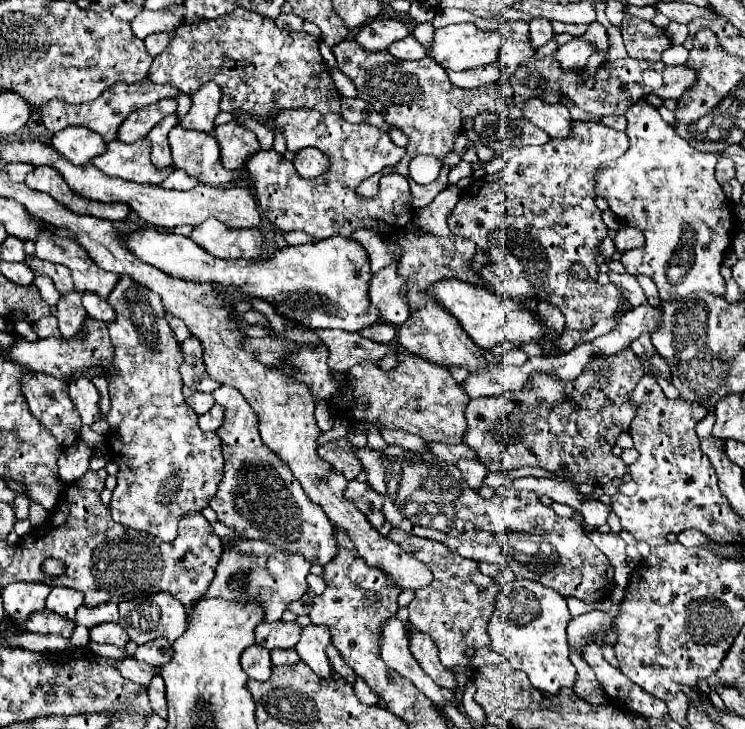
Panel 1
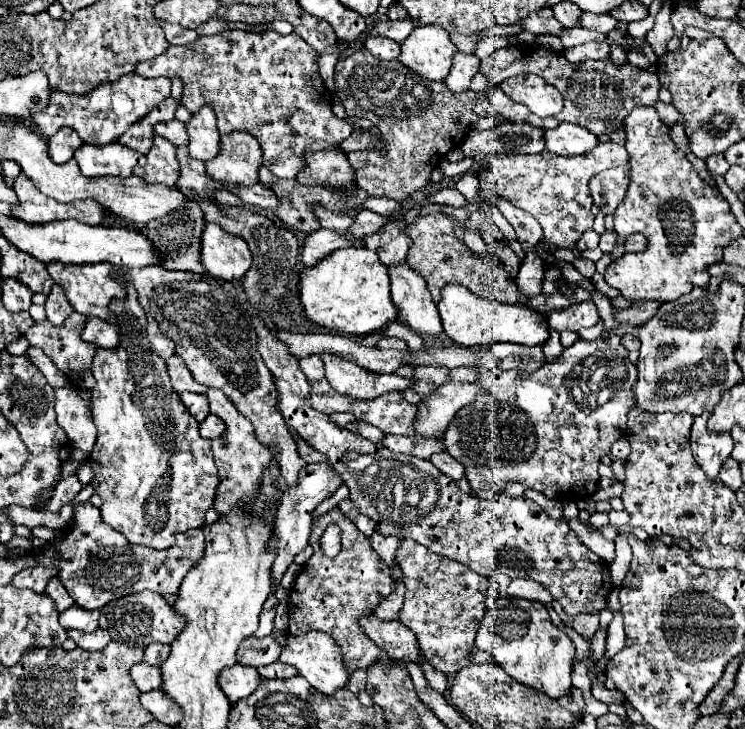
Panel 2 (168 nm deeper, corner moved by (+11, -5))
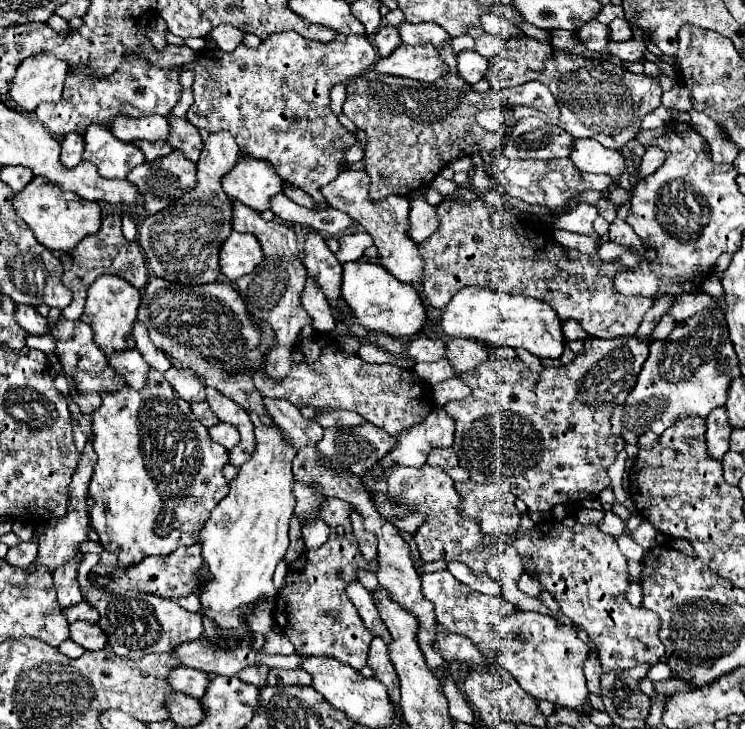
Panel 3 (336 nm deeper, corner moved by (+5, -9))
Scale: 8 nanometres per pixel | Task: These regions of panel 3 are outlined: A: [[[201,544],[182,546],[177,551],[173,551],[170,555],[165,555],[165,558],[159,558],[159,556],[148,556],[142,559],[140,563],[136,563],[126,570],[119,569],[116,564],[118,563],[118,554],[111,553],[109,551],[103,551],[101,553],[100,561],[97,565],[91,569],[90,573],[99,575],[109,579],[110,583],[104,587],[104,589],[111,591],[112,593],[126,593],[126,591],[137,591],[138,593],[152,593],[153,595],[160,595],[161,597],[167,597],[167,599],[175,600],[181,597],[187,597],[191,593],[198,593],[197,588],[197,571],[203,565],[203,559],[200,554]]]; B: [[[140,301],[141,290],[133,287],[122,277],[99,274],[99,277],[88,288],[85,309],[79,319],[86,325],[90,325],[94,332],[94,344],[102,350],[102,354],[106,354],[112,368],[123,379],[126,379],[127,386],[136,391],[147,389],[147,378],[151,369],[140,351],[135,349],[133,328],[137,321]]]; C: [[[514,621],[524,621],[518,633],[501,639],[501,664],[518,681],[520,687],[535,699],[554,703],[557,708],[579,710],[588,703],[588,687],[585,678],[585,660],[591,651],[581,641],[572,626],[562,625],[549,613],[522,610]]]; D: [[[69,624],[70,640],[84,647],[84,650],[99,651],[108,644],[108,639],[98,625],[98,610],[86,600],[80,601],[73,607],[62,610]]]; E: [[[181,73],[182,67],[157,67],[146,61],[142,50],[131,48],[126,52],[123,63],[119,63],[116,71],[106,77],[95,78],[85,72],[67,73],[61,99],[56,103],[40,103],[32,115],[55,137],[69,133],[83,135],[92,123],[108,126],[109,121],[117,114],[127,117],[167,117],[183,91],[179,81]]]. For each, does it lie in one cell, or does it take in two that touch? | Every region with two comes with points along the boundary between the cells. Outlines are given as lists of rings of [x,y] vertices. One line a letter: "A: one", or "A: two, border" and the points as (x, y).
A: one
B: two, border (135, 349), (120, 352), (106, 355)
C: one
D: two, border (69, 624), (74, 620), (80, 619), (97, 624)
E: one

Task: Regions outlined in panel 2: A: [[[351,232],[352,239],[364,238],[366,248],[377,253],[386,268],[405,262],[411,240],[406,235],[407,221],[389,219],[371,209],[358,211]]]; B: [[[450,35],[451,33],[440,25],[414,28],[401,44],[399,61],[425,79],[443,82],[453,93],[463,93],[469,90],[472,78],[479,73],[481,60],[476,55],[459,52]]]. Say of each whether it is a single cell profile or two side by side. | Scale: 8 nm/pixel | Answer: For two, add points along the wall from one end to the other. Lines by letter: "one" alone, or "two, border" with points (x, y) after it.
A: two, border (389, 219), (380, 230), (362, 237)
B: two, border (458, 51), (450, 67), (443, 82)

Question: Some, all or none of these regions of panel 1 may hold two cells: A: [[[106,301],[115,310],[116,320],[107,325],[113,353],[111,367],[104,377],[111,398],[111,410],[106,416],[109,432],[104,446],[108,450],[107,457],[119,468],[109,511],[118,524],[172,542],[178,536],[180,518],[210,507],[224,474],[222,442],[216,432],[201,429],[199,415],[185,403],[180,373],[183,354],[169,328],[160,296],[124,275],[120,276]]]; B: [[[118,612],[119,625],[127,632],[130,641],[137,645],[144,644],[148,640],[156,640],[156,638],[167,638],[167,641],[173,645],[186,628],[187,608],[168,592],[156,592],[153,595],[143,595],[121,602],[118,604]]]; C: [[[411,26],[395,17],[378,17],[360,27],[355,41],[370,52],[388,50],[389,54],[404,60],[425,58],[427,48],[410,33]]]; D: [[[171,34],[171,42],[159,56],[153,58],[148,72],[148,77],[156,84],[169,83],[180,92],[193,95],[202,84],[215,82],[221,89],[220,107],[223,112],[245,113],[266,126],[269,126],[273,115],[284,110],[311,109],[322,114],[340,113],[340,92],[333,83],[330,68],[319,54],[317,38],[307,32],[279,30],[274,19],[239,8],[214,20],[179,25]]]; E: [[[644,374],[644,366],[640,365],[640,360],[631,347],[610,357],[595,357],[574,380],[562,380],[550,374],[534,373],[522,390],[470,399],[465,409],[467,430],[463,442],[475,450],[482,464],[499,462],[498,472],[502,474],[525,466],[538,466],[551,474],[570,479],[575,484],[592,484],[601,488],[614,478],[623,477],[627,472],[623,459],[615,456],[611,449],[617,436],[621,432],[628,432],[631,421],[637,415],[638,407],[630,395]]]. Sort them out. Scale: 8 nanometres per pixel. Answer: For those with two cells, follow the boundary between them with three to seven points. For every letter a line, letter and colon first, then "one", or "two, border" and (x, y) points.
A: one
B: one
C: two, border (411, 34), (393, 41), (387, 49)
D: one
E: one

